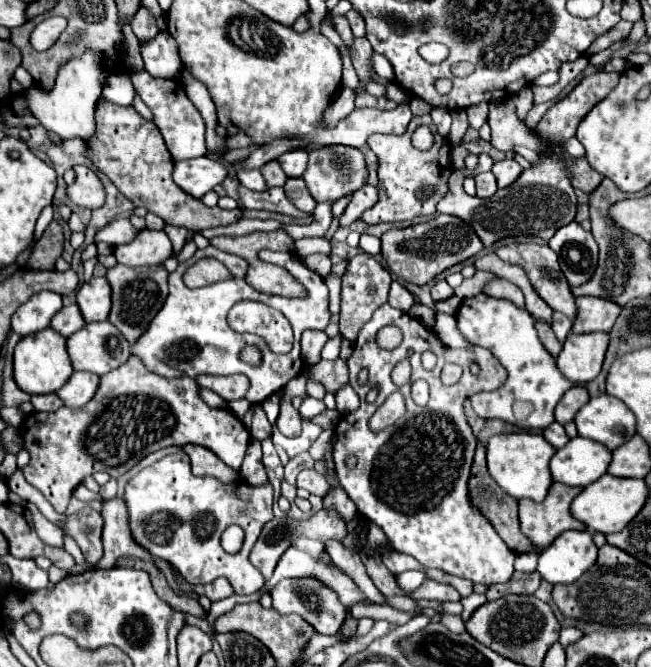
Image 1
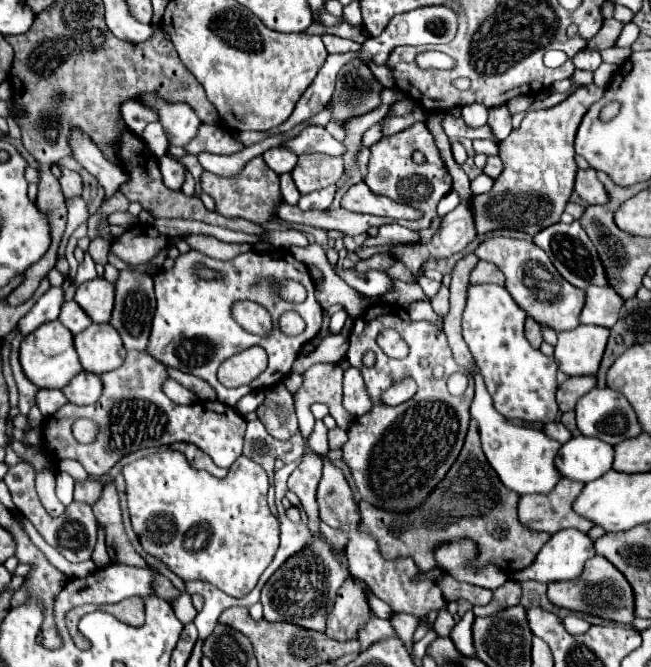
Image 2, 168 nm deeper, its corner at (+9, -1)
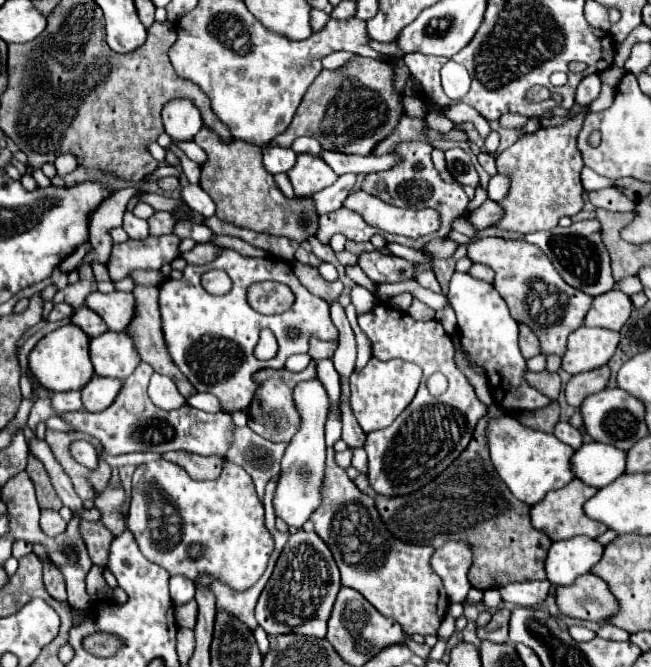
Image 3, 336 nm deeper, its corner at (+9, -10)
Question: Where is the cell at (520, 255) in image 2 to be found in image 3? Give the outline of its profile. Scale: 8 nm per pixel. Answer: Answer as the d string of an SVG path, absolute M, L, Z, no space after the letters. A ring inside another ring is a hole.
M482 237L468 247L468 257L474 263L490 265L496 271L494 289L506 301L510 315L528 325L540 339L542 355L564 355L566 339L584 323L584 315L590 309L592 297L570 287L558 275L546 253L526 241L506 241L500 237Z

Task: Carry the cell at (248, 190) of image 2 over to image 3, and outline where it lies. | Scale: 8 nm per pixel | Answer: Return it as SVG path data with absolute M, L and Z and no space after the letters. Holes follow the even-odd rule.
M202 127L194 137L198 147L208 155L200 173L200 187L216 203L216 217L238 227L246 227L258 233L282 235L296 241L306 241L318 231L318 213L312 197L284 197L274 177L262 167L262 149L250 145L242 139L232 139L230 143L218 139L214 131Z

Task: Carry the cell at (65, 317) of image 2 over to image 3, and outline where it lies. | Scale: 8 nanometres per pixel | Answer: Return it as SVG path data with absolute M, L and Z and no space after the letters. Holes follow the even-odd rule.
M88 307L76 309L76 313L72 315L72 323L78 325L78 327L82 327L82 331L86 331L88 337L98 337L104 331L108 331L108 327L102 321L102 317L98 313L94 313L92 309L88 309Z

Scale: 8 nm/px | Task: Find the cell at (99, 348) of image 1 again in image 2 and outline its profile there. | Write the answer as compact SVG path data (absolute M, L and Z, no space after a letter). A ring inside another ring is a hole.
M90 324L74 336L74 348L82 368L94 374L116 370L126 356L122 340L110 324Z

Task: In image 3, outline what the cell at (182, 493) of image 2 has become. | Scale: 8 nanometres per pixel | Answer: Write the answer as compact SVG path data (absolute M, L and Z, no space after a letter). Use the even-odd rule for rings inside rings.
M164 459L140 465L132 477L132 503L126 525L134 533L142 555L164 567L170 575L184 575L194 581L198 575L206 573L236 591L252 587L262 577L274 549L274 541L264 527L264 507L256 495L250 475L228 459L224 461L220 477L214 481L194 481L182 467Z

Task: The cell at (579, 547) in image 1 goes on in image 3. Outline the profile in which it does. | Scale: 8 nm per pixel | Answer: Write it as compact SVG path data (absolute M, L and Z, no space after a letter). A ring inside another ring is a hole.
M586 535L552 543L546 557L548 581L554 585L572 585L576 577L588 573L604 553L604 545Z

